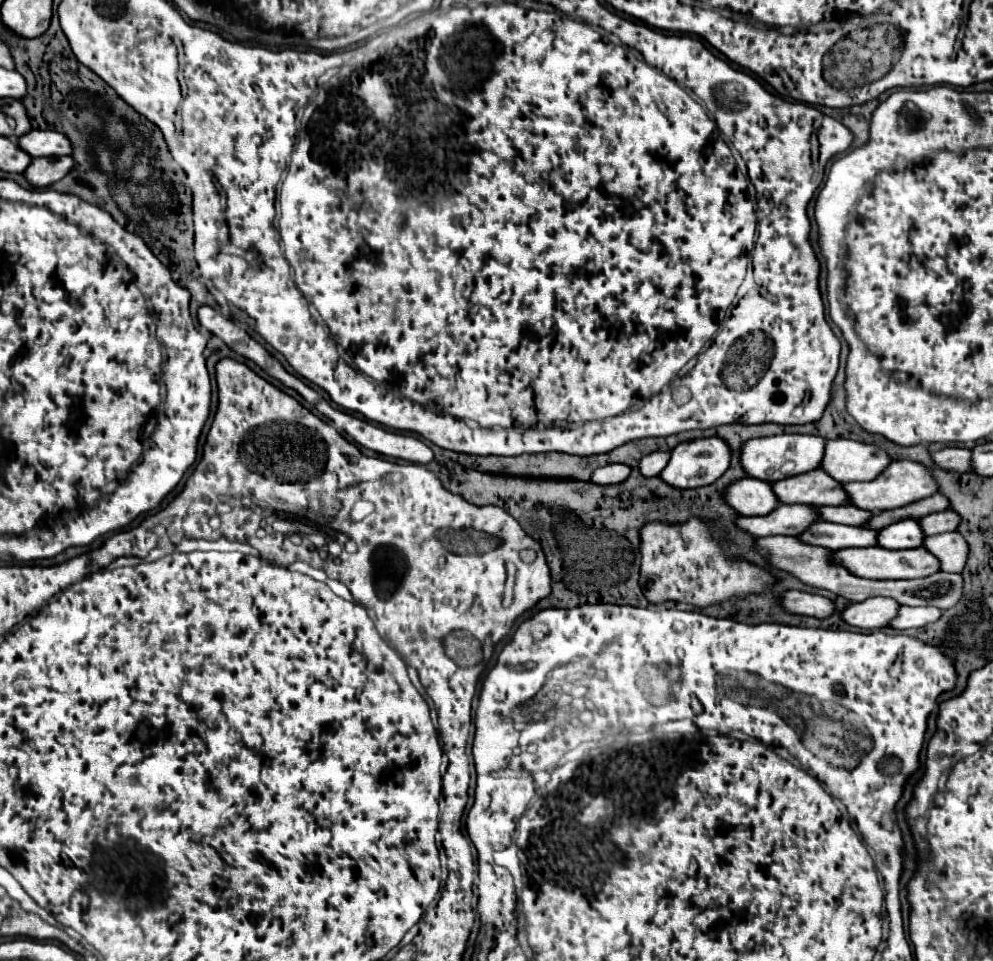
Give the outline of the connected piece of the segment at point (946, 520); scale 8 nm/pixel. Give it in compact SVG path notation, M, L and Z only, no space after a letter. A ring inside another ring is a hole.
M944 510L944 512L934 512L934 514L928 514L926 518L920 518L918 524L922 526L922 532L926 536L932 536L932 534L942 534L942 532L952 532L958 528L960 524L960 518L956 512L952 510Z

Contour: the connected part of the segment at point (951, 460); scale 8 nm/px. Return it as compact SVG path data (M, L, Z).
M944 448L932 454L932 460L938 468L946 472L966 472L970 470L970 450L966 448Z

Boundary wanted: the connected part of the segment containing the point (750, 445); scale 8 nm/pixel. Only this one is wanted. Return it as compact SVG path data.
M780 434L770 438L750 438L740 446L740 466L742 470L756 480L776 482L794 474L816 470L824 456L826 440L820 436L800 436L800 434Z

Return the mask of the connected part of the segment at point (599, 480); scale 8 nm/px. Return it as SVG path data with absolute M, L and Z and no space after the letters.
M608 464L604 468L594 470L592 476L590 476L590 482L600 484L600 486L604 486L604 484L618 484L618 482L626 480L628 474L630 474L628 466L624 466L624 464Z

